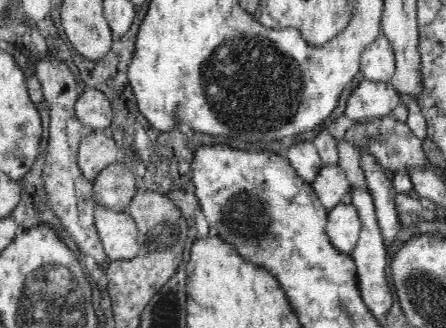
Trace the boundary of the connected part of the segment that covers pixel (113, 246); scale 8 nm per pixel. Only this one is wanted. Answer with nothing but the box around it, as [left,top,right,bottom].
[94,204,139,260]

